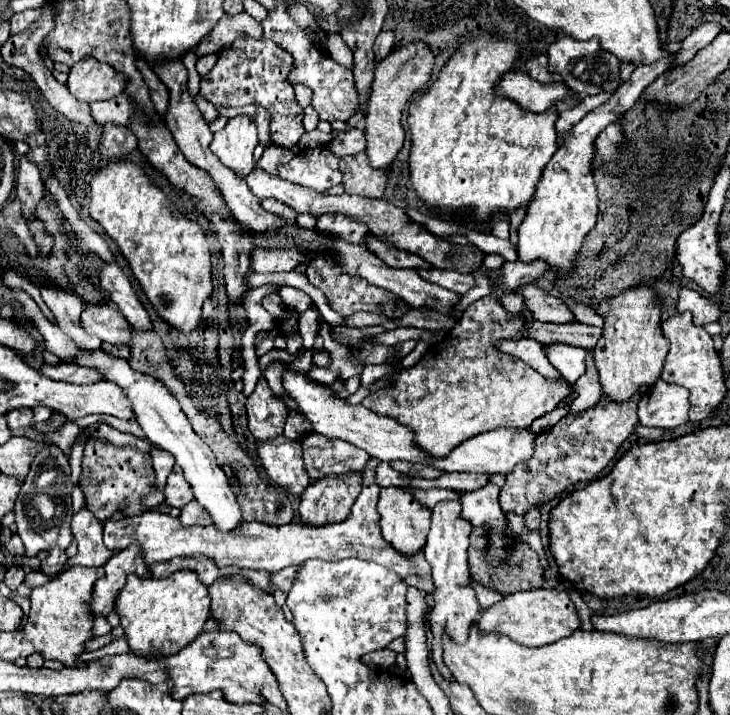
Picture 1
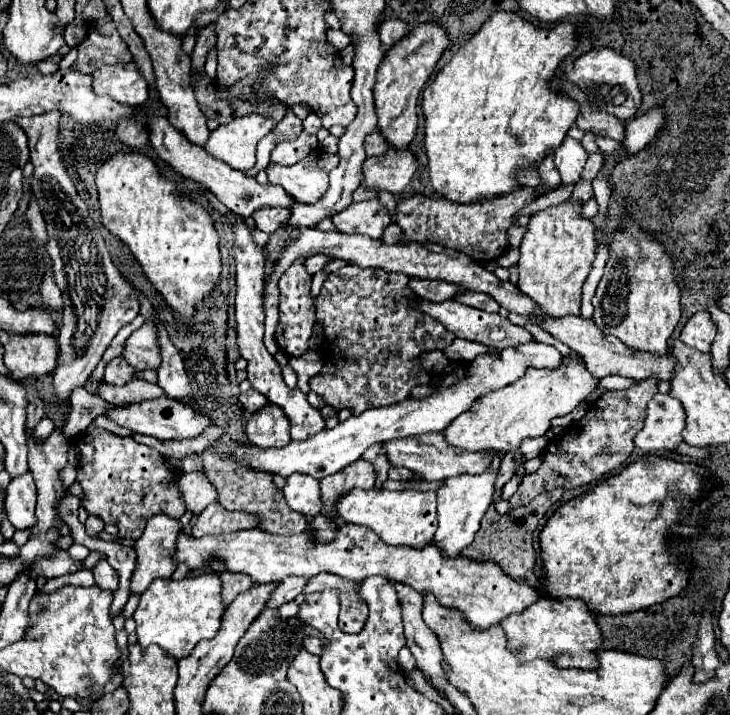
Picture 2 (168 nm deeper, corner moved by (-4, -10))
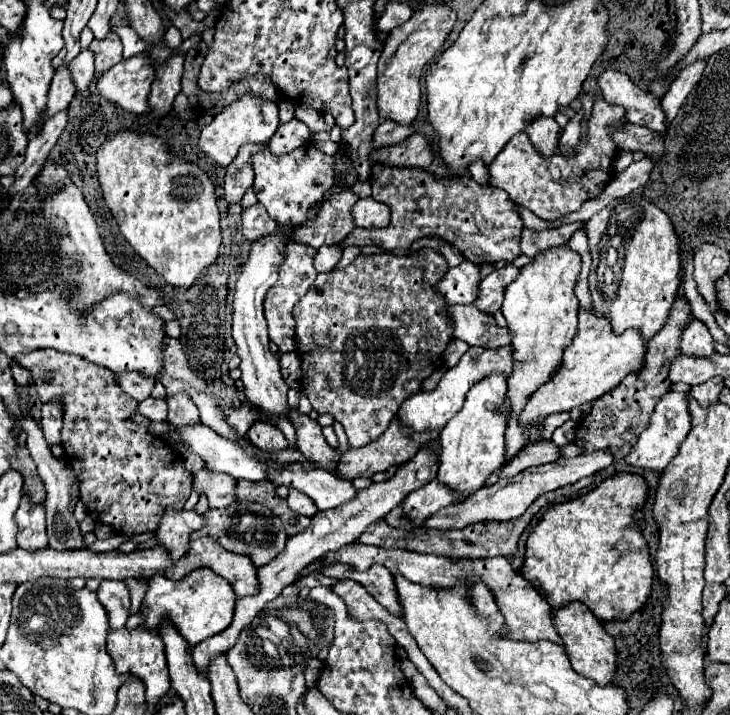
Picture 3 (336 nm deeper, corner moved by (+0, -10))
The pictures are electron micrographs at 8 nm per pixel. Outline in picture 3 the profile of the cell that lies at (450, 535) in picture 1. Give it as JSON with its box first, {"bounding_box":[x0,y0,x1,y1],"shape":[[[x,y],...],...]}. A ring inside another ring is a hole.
{"bounding_box":[437,374,507,496],"shape":[[[489,374],[481,382],[477,382],[465,398],[463,408],[447,422],[441,430],[441,462],[437,480],[447,484],[459,496],[471,496],[479,488],[483,488],[485,478],[495,470],[503,468],[505,462],[505,428],[507,414],[497,412],[505,402],[507,392],[507,376],[505,374]]]}

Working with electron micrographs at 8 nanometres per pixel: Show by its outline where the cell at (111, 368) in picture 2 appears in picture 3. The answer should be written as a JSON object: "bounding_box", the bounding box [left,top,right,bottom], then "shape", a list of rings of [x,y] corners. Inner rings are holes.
{"bounding_box":[115,372,155,402],"shape":[[[137,372],[115,374],[115,380],[121,386],[121,390],[127,392],[129,396],[133,396],[137,402],[143,402],[143,398],[149,398],[151,396],[151,390],[155,386],[155,382],[151,378],[143,378]]]}

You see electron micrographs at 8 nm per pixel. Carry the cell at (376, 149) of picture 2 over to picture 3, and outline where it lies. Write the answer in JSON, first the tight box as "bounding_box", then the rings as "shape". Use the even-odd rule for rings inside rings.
{"bounding_box":[373,120,415,148],"shape":[[[383,120],[379,128],[373,134],[373,146],[383,148],[383,146],[393,146],[397,142],[403,142],[407,136],[411,136],[415,130],[413,126],[399,126],[397,122]]]}

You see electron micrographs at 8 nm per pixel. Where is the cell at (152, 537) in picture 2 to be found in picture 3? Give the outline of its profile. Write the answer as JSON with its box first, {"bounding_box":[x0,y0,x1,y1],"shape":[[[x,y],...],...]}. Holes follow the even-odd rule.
{"bounding_box":[155,508,205,562],"shape":[[[169,508],[159,522],[155,538],[165,546],[171,558],[177,562],[189,550],[189,536],[205,526],[205,518],[195,510],[173,510]]]}

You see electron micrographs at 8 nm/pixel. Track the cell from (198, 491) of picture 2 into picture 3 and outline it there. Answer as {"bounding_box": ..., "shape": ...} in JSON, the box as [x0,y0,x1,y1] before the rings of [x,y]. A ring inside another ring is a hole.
{"bounding_box":[193,468,237,508],"shape":[[[203,468],[193,476],[193,486],[199,490],[199,494],[207,494],[209,508],[225,508],[235,502],[237,480],[229,474],[215,474]]]}

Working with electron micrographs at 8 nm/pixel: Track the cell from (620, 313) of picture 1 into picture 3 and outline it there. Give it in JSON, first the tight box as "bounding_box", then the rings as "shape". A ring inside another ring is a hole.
{"bounding_box":[583,196,681,340],"shape":[[[623,196],[613,200],[601,212],[597,212],[591,220],[583,226],[589,252],[593,258],[591,274],[589,274],[589,290],[593,296],[593,308],[597,314],[605,314],[611,320],[615,334],[625,332],[627,328],[639,328],[645,340],[651,340],[667,322],[669,308],[675,302],[681,278],[681,256],[679,256],[679,236],[669,220],[669,216],[657,208],[655,204],[643,200],[641,196]]]}

